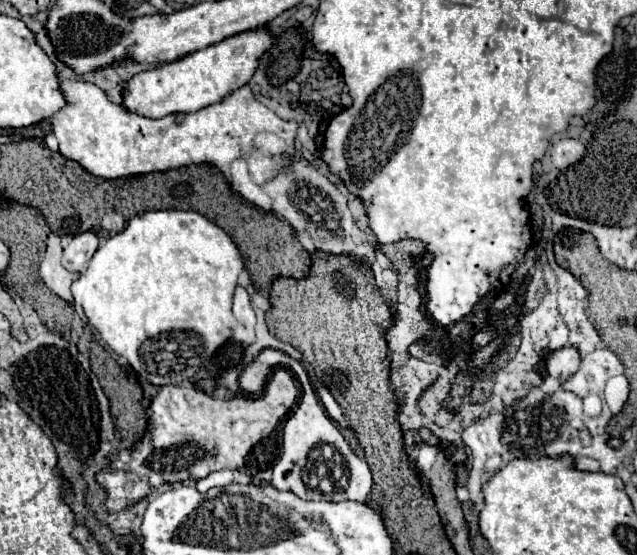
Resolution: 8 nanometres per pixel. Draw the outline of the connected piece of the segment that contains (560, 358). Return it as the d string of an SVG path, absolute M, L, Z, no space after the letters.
M560 348L552 352L546 360L546 370L552 378L556 378L560 384L564 384L580 366L580 354L576 348Z

